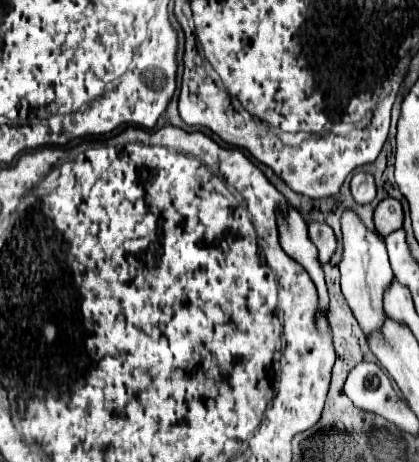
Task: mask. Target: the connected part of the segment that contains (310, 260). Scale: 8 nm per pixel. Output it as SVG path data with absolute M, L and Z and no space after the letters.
M288 206L286 214L278 212L278 232L280 232L280 246L286 250L286 254L296 260L312 278L318 290L318 308L320 312L328 312L328 292L324 284L324 272L320 266L320 260L316 260L316 246L312 246L312 240L308 238L306 222L302 220L300 212L292 206Z

